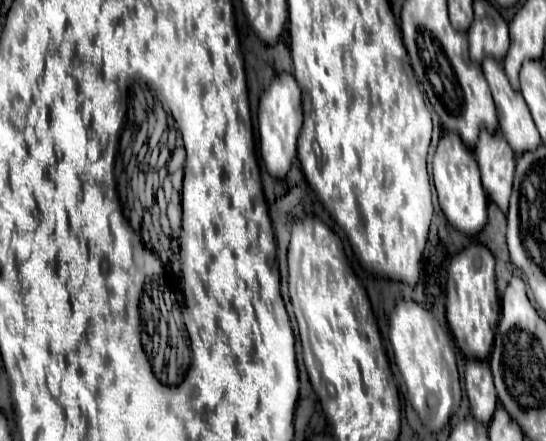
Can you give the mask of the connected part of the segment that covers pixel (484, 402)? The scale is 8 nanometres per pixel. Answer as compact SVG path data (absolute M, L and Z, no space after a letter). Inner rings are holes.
M468 360L464 370L464 384L470 400L470 412L476 416L476 420L488 424L498 404L490 366L484 360Z

